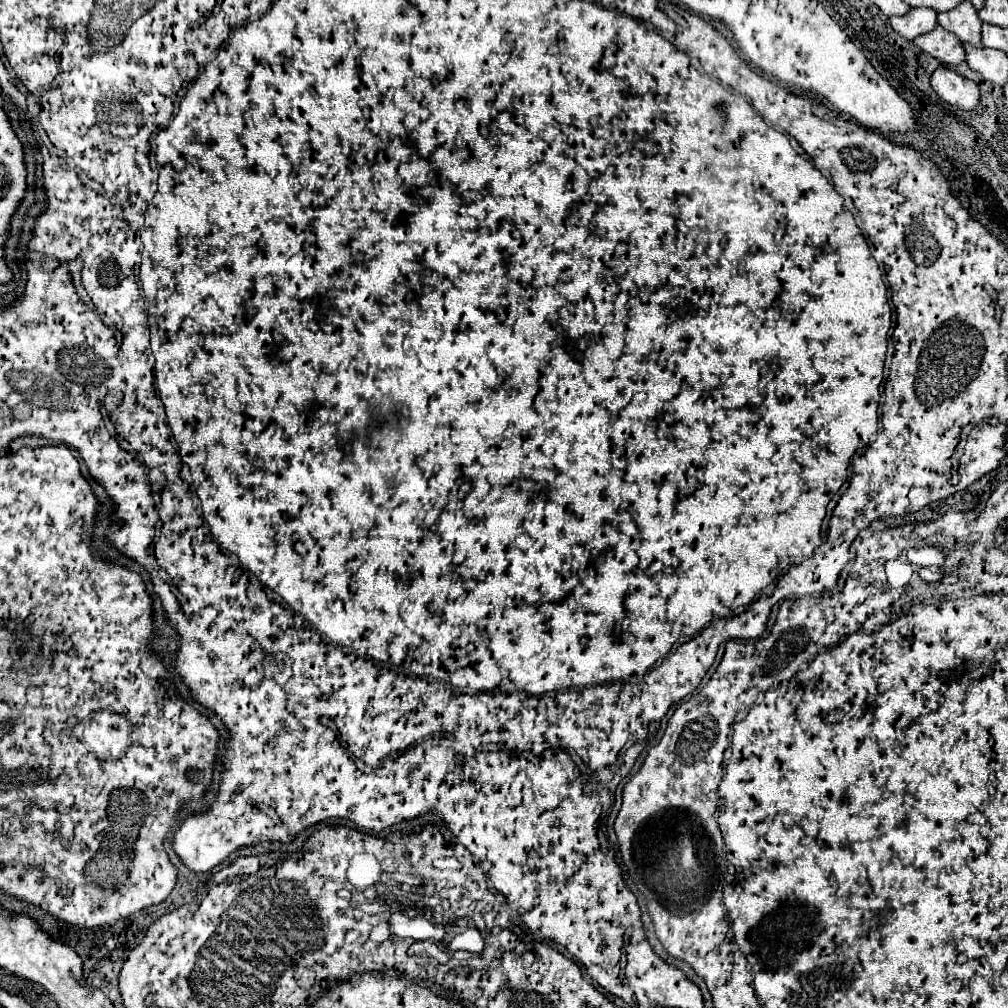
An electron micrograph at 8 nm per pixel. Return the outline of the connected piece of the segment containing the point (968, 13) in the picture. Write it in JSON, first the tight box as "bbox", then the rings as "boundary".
{"bbox":[937,1,983,47],"boundary":[[[963,1],[953,11],[939,13],[937,21],[947,31],[955,33],[963,43],[983,47],[983,43],[981,43],[981,19],[977,15],[977,9],[969,1]]]}

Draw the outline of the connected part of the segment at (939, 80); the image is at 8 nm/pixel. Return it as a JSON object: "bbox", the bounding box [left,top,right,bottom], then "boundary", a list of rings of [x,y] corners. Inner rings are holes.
{"bbox":[931,65,981,111],"boundary":[[[943,65],[931,75],[931,87],[943,101],[965,111],[975,109],[981,101],[981,91],[973,81],[961,77],[959,73]]]}

